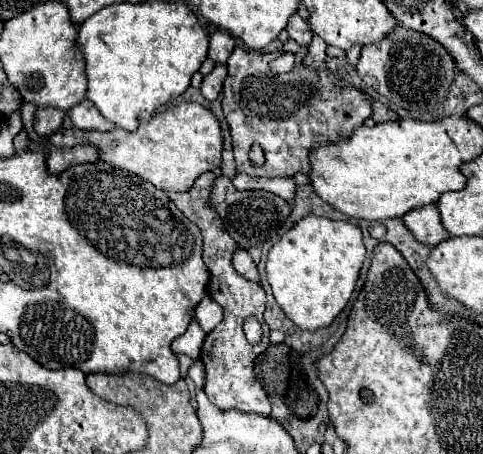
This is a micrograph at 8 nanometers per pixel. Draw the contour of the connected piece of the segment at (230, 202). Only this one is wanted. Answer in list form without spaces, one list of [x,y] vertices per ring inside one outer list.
[[[221,175],[213,181],[209,199],[211,199],[211,207],[215,209],[215,213],[229,227],[231,239],[241,249],[251,249],[251,247],[263,245],[271,235],[277,233],[277,229],[281,227],[281,223],[287,219],[287,215],[291,211],[287,201],[273,195],[273,193],[267,193],[267,191],[237,191],[231,185],[231,179],[225,177],[225,175]]]

